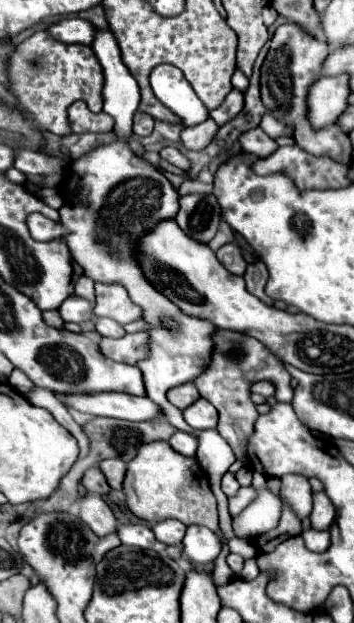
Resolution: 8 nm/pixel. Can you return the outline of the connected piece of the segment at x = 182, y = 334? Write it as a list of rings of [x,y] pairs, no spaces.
[[[95,28],[95,40],[91,44],[97,60],[103,66],[103,76],[105,76],[105,84],[103,84],[103,112],[107,112],[113,120],[115,120],[115,136],[117,140],[113,140],[111,144],[103,144],[87,154],[83,154],[81,158],[73,160],[69,164],[67,176],[61,195],[65,204],[59,208],[59,222],[53,222],[45,216],[39,214],[31,214],[27,218],[27,226],[29,232],[35,240],[39,242],[51,242],[51,240],[65,240],[73,260],[85,270],[85,276],[89,276],[95,282],[103,282],[103,284],[121,284],[127,292],[133,304],[141,306],[143,310],[143,320],[149,322],[149,354],[145,360],[139,360],[137,366],[143,372],[143,382],[145,382],[145,390],[147,396],[163,406],[163,414],[165,418],[179,430],[195,435],[193,429],[183,422],[183,413],[181,410],[175,410],[175,406],[171,406],[165,398],[165,392],[169,388],[193,382],[211,362],[211,354],[215,350],[215,342],[213,336],[217,332],[217,328],[205,320],[205,318],[197,318],[197,316],[189,316],[183,310],[179,310],[179,306],[175,306],[171,300],[167,300],[167,296],[163,296],[143,274],[143,268],[139,266],[139,260],[135,256],[135,250],[139,246],[139,238],[145,236],[147,232],[151,232],[159,222],[163,220],[171,220],[175,218],[177,210],[179,210],[179,196],[177,190],[173,188],[173,184],[163,176],[163,172],[159,172],[153,164],[149,164],[145,158],[139,158],[131,148],[129,148],[129,136],[133,134],[131,130],[131,122],[133,122],[133,114],[137,112],[139,106],[139,86],[135,82],[135,78],[131,76],[131,72],[127,70],[127,66],[121,62],[121,52],[119,46],[113,38],[113,34],[109,30],[103,28]]]

